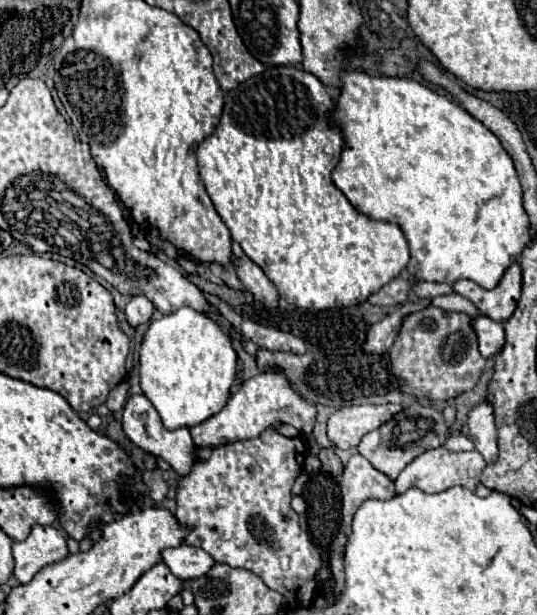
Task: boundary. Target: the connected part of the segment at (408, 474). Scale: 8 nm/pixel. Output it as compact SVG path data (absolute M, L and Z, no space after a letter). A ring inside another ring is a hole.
M436 447L436 449L424 451L412 463L408 463L402 469L402 473L394 479L394 485L396 485L396 493L404 493L410 487L420 487L426 493L440 493L440 491L446 491L454 485L460 485L460 487L474 491L476 485L480 483L480 473L484 471L484 467L486 467L486 461L478 451L454 453L454 451L448 451L444 447Z

